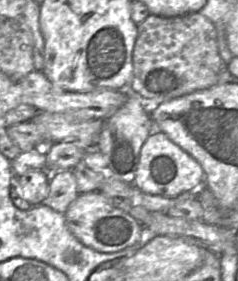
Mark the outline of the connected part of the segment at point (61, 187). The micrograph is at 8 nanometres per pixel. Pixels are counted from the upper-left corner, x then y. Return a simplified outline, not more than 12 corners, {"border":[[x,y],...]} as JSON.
{"border":[[73,170],[50,174],[44,202],[64,214],[78,195]]}

